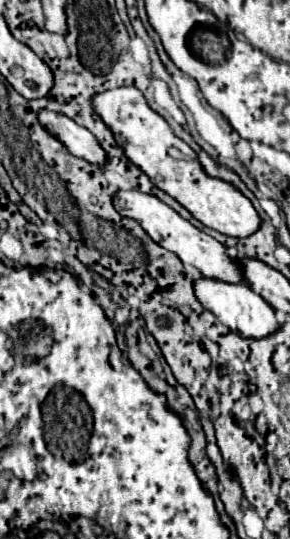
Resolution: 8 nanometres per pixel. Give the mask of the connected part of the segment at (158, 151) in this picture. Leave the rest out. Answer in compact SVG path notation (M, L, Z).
M117 87L111 91L95 93L91 97L93 111L111 129L117 145L123 149L125 157L139 167L155 187L177 199L197 221L211 227L223 235L247 237L255 233L261 219L247 197L243 197L233 185L209 177L197 161L195 151L173 135L167 121L157 115L145 101L143 93L135 87Z

